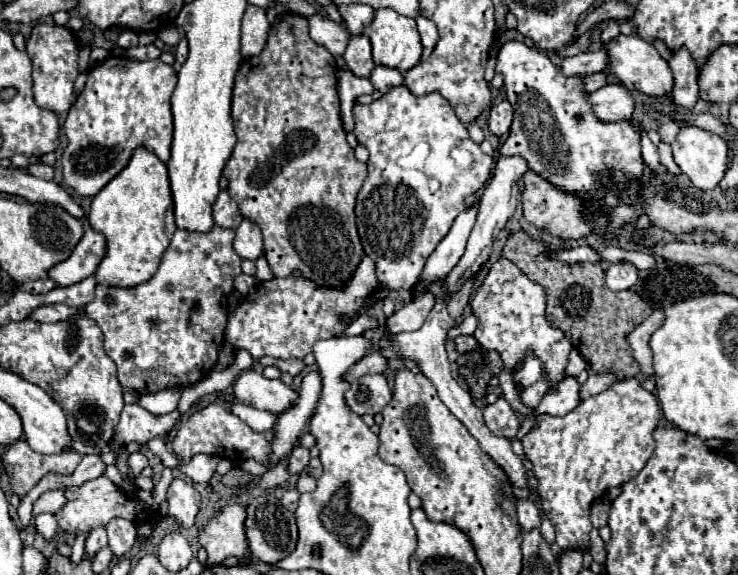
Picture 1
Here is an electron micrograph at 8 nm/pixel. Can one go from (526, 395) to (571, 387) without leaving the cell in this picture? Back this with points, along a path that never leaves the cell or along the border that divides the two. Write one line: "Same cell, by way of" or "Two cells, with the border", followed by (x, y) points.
Two cells, with the border (536, 409), (537, 406), (541, 403), (543, 396), (545, 396), (545, 394), (549, 391)

